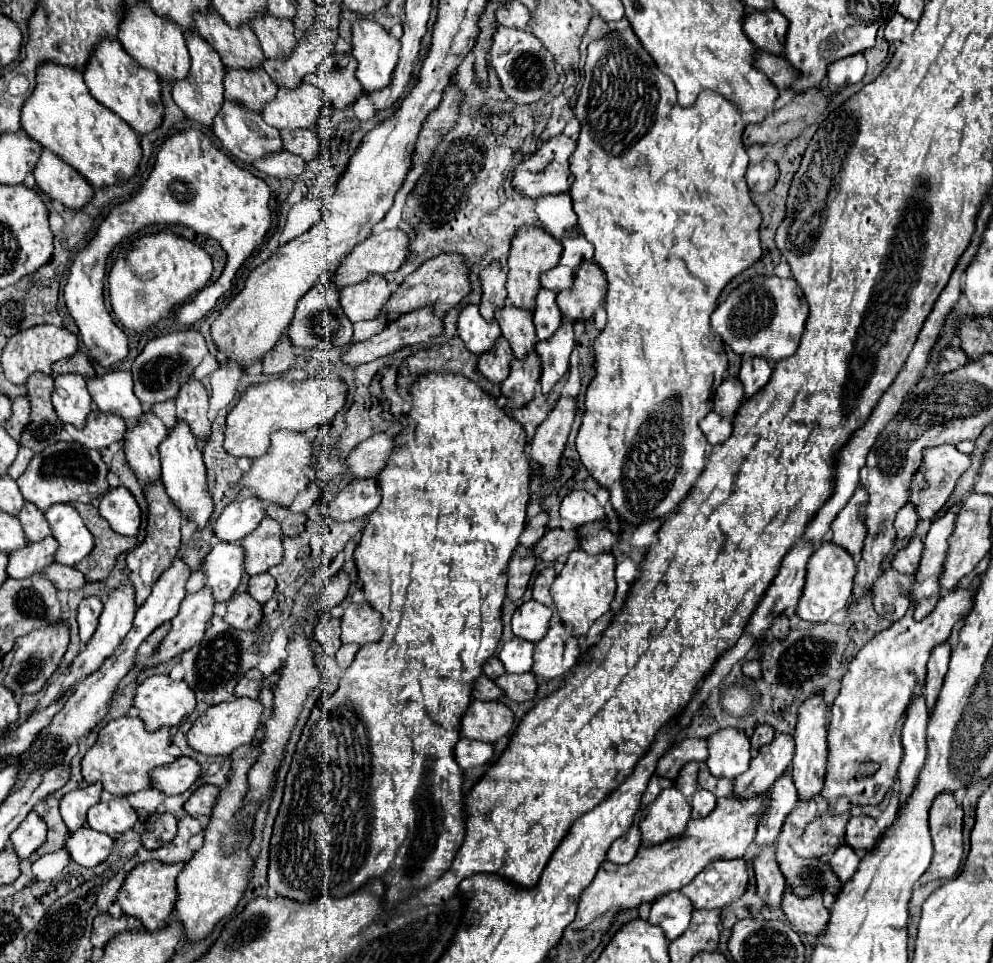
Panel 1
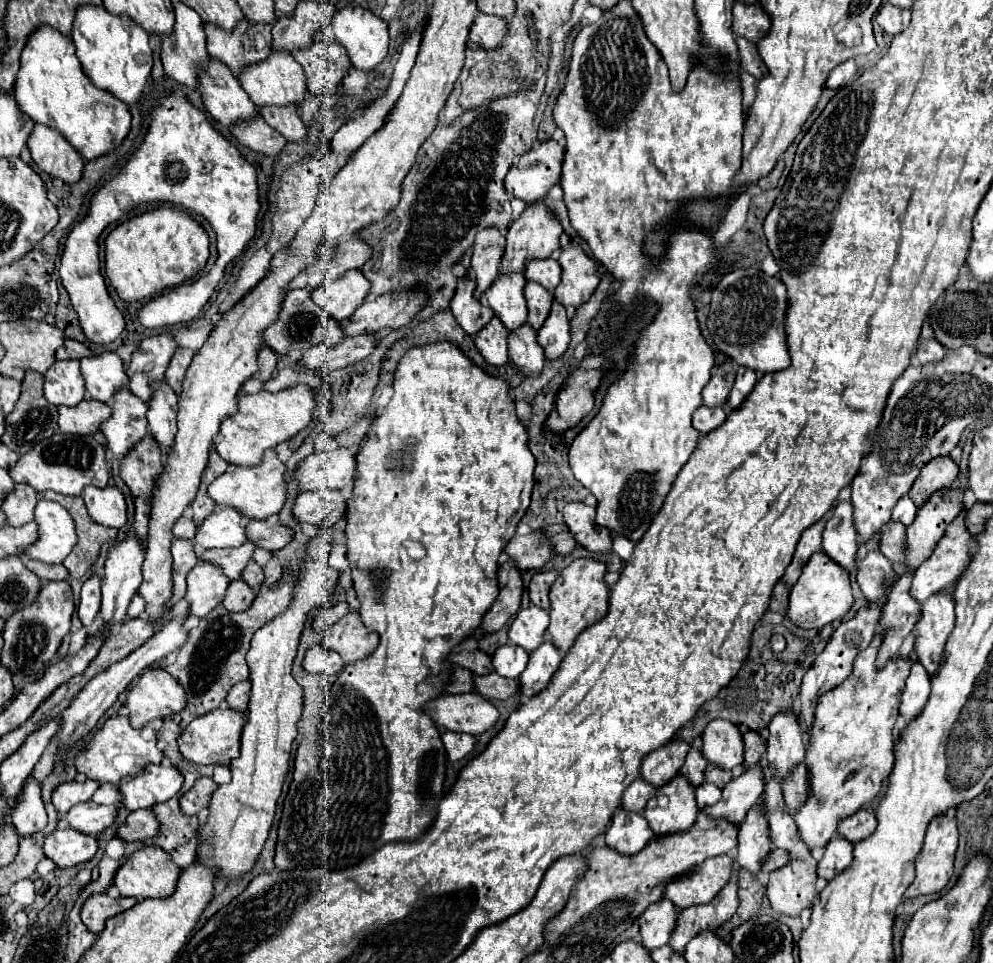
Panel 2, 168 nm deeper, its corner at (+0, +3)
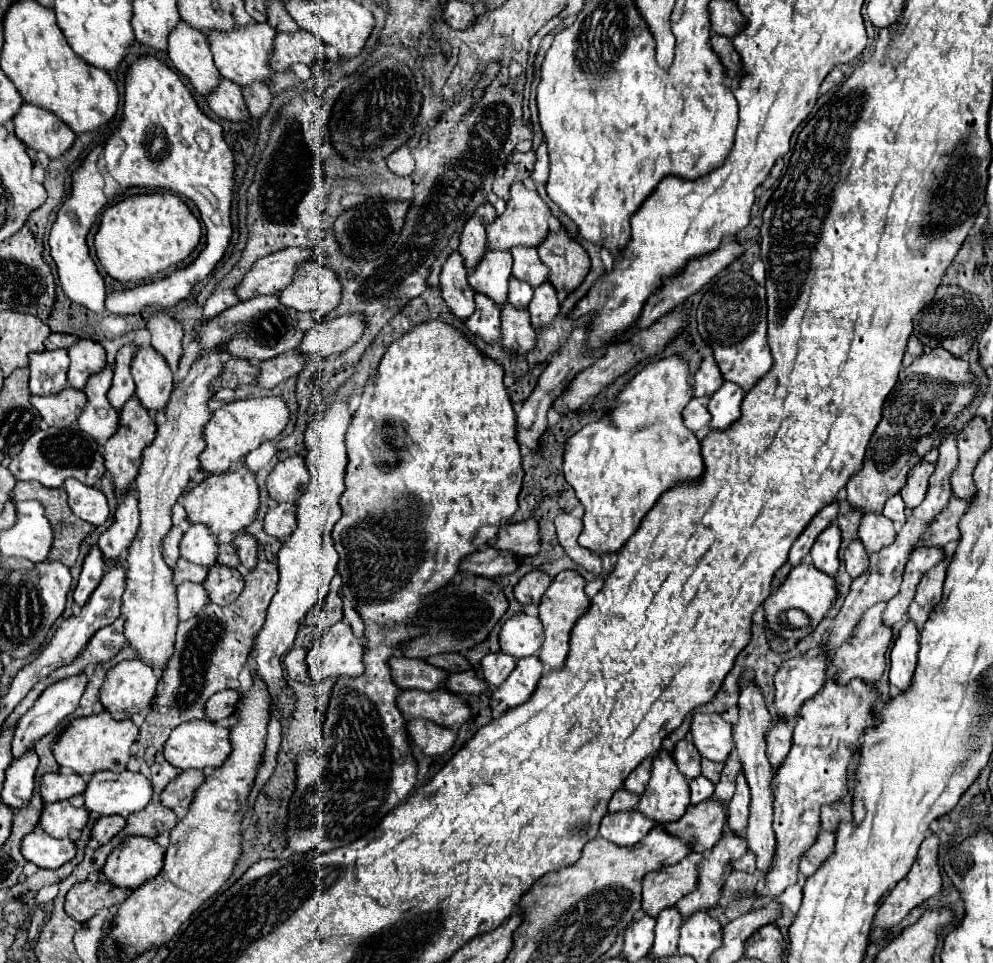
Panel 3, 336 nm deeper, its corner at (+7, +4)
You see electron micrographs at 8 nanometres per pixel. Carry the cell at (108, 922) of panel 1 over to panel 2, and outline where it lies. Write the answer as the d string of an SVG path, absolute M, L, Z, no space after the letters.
M97 893L89 897L81 909L81 919L87 925L87 929L95 935L99 935L105 929L105 921L109 917L115 917L117 913L123 913L137 905L137 899L111 899L107 893Z

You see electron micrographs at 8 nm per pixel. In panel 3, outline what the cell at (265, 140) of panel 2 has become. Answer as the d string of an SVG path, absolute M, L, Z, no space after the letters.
M220 76L218 86L206 96L208 106L222 118L226 120L242 120L242 118L250 118L250 114L246 112L246 104L242 98L242 90L238 88L238 84L226 80Z

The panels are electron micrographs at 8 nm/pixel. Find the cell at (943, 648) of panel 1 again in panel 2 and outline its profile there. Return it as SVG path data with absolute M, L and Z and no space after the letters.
M935 593L929 601L923 603L921 621L915 635L915 653L919 663L927 669L929 677L935 677L939 671L939 663L945 651L945 643L955 627L955 613L953 601L943 593Z

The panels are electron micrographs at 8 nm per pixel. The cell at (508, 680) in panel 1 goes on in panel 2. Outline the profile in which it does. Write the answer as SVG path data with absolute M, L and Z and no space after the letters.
M489 673L483 677L475 677L475 687L477 693L485 699L509 699L519 691L519 681L501 677L497 673Z

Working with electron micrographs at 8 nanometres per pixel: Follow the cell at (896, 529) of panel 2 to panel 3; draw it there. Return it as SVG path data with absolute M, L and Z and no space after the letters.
M866 512L858 526L858 538L862 540L864 550L872 554L890 546L896 538L896 530L894 530L894 524L886 520L882 514Z

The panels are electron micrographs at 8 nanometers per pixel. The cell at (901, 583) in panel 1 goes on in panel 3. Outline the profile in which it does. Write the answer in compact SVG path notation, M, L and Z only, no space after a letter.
M852 540L848 544L848 548L844 550L844 566L846 566L848 574L852 578L858 578L866 570L866 564L868 564L868 554L862 548L862 542L860 540Z

